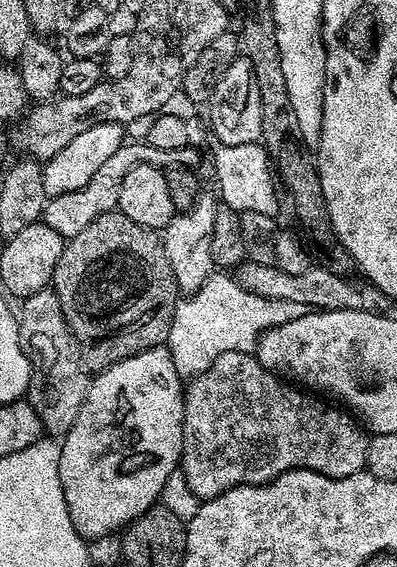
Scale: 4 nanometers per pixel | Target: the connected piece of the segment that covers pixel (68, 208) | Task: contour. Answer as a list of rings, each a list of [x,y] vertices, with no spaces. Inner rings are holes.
[[[124,142],[121,147],[93,175],[90,182],[80,190],[74,190],[73,193],[58,194],[51,197],[44,206],[43,223],[50,226],[50,230],[58,230],[58,234],[65,238],[71,238],[82,234],[94,218],[98,218],[107,212],[117,211],[116,203],[118,202],[118,190],[122,190],[122,178],[130,170],[134,170],[136,164],[152,164],[156,168],[167,169],[169,166],[179,166],[181,168],[195,169],[196,163],[199,162],[200,156],[194,150],[195,147],[189,146],[179,148],[178,150],[158,150],[146,142],[140,144],[130,144]]]

